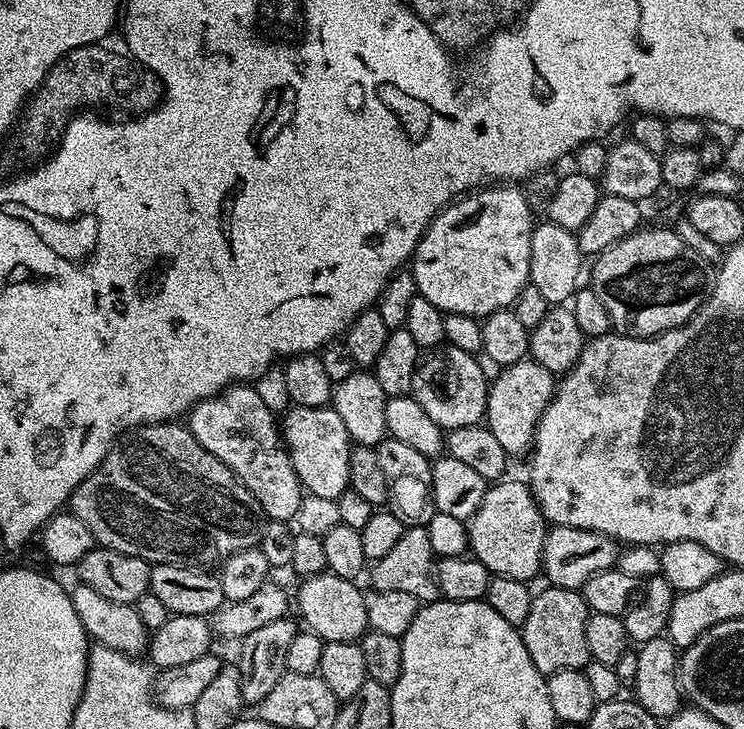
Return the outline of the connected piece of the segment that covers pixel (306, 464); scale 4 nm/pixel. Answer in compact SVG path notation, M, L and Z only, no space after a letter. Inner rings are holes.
M331 406L289 407L282 416L282 435L284 446L288 449L288 457L292 459L292 465L305 493L336 501L341 494L349 491L348 459L353 443L348 438L348 431L342 418L338 418L338 414Z

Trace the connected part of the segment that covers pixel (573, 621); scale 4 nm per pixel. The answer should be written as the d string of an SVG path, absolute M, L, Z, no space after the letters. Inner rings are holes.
M544 586L541 592L537 591L533 595L530 612L526 614L526 622L520 628L520 636L526 650L530 650L534 666L538 666L540 672L551 674L567 668L583 669L590 659L586 646L589 615L588 603L577 589Z

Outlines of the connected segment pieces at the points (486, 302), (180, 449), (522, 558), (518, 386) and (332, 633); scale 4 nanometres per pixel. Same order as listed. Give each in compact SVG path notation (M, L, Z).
M500 182L495 186L484 186L453 199L428 223L427 230L420 235L416 253L412 255L410 271L417 293L424 296L426 302L434 302L434 306L445 314L453 312L483 318L503 308L511 308L520 291L528 285L533 227L532 208L523 190L515 183Z
M161 422L159 424L141 424L138 428L130 428L127 432L117 436L112 448L102 458L102 462L94 472L84 479L82 483L72 492L70 501L70 511L86 525L86 530L90 530L93 541L97 545L105 548L113 548L122 554L130 554L134 558L142 558L147 564L186 564L189 566L213 566L219 565L225 558L232 556L236 552L241 552L247 548L255 548L260 543L260 535L264 529L265 517L260 511L258 502L246 486L232 473L232 471L210 450L206 450L194 438L194 434L188 427L180 422Z
M501 478L489 486L478 510L467 521L468 548L474 559L482 562L492 576L532 582L542 572L540 558L546 521L527 483L523 479L508 479Z
M531 358L514 362L499 369L495 374L497 376L493 375L488 385L484 411L486 426L490 434L498 438L502 450L506 450L509 457L516 458L520 455L523 457L531 449L541 414L552 400L552 395L556 393L557 377L550 370L546 370L546 366Z
M327 570L316 576L305 576L299 581L300 589L294 592L294 608L300 611L299 619L304 619L303 627L318 634L325 642L356 642L369 631L366 618L365 593L360 592L356 580L335 576Z

